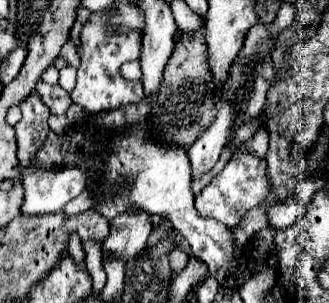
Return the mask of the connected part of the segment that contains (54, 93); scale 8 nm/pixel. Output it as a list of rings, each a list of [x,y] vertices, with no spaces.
[[[43,80],[37,84],[37,94],[41,98],[41,102],[49,108],[49,112],[53,116],[61,116],[67,112],[67,108],[73,104],[71,96],[67,90],[63,90],[61,86],[51,86],[51,84],[45,84]]]

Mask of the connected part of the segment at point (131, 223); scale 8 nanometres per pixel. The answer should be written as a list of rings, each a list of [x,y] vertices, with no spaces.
[[[127,210],[111,220],[109,236],[103,240],[103,254],[115,254],[117,258],[129,260],[145,250],[147,238],[153,230],[151,214],[145,210]]]

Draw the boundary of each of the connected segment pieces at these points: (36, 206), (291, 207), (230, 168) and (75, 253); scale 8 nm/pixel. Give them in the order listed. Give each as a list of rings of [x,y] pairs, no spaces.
[[[25,168],[23,188],[23,214],[51,214],[61,212],[69,200],[87,190],[89,180],[79,168],[63,168],[61,172]]]
[[[287,198],[283,202],[273,202],[267,206],[267,218],[269,218],[269,226],[273,228],[287,228],[291,224],[295,224],[303,214],[303,206],[297,204],[295,198]]]
[[[239,150],[231,156],[227,166],[217,174],[197,196],[195,196],[195,210],[203,218],[213,218],[223,222],[225,226],[233,228],[241,222],[247,210],[255,208],[259,202],[265,200],[269,194],[269,178],[267,178],[267,162],[251,152]]]
[[[72,233],[68,244],[68,253],[78,264],[85,266],[85,255],[82,249],[82,243],[77,233]]]

